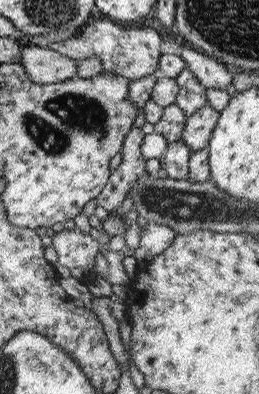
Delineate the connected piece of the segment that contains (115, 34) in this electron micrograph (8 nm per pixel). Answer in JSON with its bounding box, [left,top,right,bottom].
[39,16,161,81]

